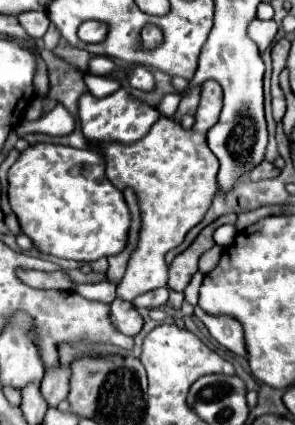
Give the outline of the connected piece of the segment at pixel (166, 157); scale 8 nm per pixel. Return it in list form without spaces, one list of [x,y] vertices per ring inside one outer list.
[[[206,80],[200,90],[200,104],[194,114],[196,122],[190,130],[182,128],[178,122],[168,122],[166,116],[160,116],[150,132],[132,142],[92,142],[90,146],[98,146],[104,162],[106,162],[106,176],[118,188],[126,190],[132,188],[138,206],[140,206],[140,232],[136,250],[130,254],[128,268],[124,278],[116,286],[116,296],[122,300],[134,300],[136,296],[164,288],[166,286],[166,262],[164,256],[170,248],[182,244],[188,230],[192,230],[206,214],[216,194],[216,174],[218,174],[218,160],[208,148],[206,134],[212,124],[216,124],[222,108],[222,88],[214,80]]]

